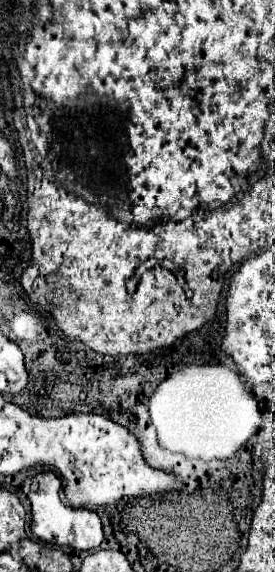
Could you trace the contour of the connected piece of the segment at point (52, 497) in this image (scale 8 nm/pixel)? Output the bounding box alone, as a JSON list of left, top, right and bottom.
[21,472,103,550]

